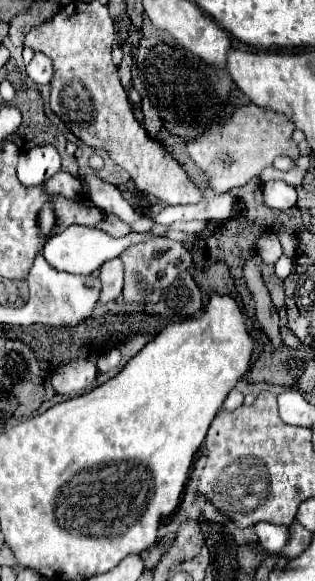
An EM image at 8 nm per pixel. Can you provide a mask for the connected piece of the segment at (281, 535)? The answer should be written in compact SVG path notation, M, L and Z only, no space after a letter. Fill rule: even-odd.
M258 523L252 527L254 533L260 539L260 545L268 553L280 553L280 549L286 545L288 537L288 527L284 525L272 525L272 523Z

